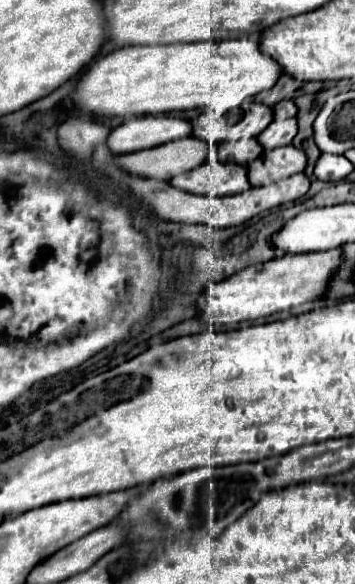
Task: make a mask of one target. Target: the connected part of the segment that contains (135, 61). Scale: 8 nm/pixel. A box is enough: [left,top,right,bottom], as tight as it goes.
[70,33,280,115]

